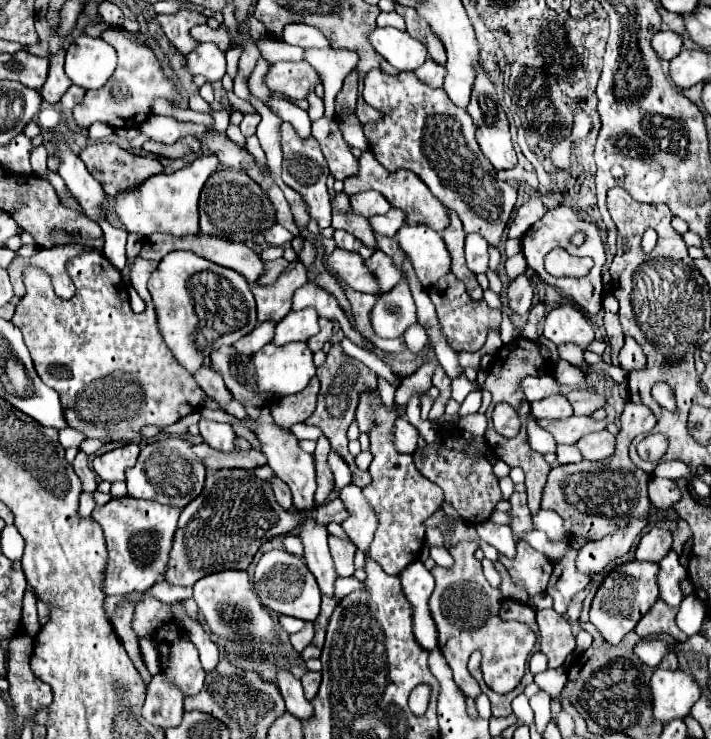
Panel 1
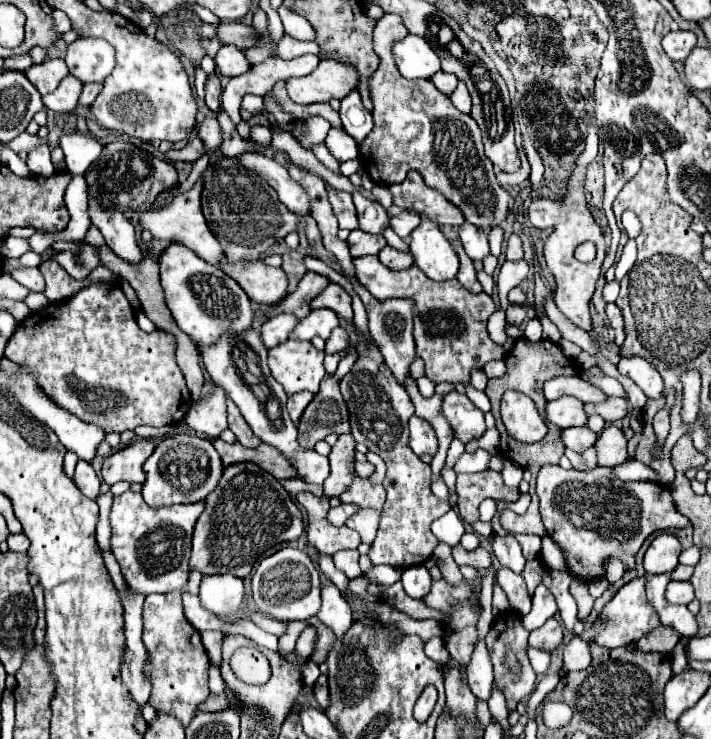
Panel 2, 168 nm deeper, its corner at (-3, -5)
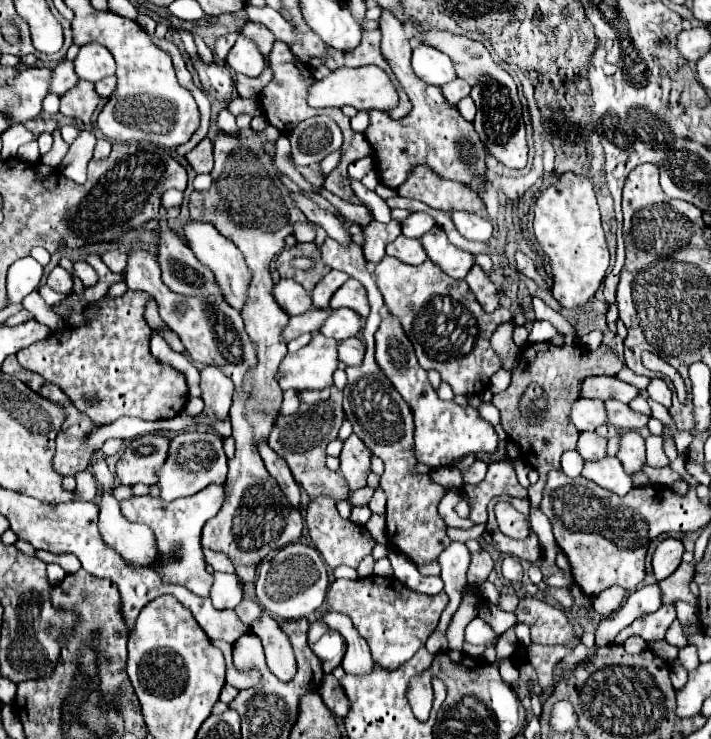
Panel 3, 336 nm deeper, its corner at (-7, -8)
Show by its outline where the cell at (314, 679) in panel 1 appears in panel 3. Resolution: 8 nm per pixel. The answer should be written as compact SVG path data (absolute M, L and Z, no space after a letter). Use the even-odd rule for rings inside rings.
M326 674L324 676L324 682L320 686L320 696L324 700L324 704L338 716L338 718L344 718L348 712L350 712L350 700L344 692L344 688L340 686L340 682L332 676L332 674Z

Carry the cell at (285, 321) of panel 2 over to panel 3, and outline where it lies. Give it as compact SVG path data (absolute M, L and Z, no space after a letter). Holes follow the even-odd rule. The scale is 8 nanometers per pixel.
M312 308L310 312L304 312L300 316L290 318L288 326L284 328L284 338L290 342L294 338L298 338L300 334L314 334L322 328L322 324L326 322L330 310L320 310L320 308Z

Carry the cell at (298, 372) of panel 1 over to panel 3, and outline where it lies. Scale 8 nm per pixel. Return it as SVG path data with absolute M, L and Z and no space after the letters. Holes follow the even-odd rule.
M316 332L308 346L300 348L296 354L288 354L282 360L276 372L280 388L324 390L332 386L332 374L338 368L338 344L338 340Z

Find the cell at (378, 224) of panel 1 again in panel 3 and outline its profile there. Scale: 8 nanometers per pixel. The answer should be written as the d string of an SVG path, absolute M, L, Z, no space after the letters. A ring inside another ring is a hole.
M414 212L406 220L402 220L402 234L408 236L408 238L420 238L428 230L432 230L434 226L436 226L436 222L430 214Z

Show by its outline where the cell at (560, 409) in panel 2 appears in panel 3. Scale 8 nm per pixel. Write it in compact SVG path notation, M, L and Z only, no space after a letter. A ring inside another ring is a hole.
M580 398L574 402L570 412L572 424L584 432L584 430L596 430L598 426L606 424L606 408L602 400L588 400Z

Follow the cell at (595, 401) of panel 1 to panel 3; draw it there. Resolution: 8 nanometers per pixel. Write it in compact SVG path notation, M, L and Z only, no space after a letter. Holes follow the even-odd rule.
M606 400L606 410L608 410L608 424L612 424L618 430L640 430L648 424L648 416L636 414L630 410L628 404L622 404L618 400Z

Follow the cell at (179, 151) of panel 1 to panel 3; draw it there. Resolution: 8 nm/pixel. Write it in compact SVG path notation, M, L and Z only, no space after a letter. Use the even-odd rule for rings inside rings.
M204 138L194 150L190 150L186 154L190 166L202 174L202 172L212 172L212 166L214 166L214 158L212 158L212 142L210 138Z

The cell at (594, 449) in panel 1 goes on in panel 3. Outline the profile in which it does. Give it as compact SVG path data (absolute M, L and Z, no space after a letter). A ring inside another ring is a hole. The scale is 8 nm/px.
M624 432L622 434L618 460L622 462L622 466L628 474L642 470L642 466L646 462L646 450L644 450L644 438L638 432Z

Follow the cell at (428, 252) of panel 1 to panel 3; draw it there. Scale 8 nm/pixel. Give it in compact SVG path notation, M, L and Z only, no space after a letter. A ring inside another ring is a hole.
M434 226L430 232L426 232L426 236L422 236L420 242L428 258L436 262L452 278L464 278L474 266L474 254L456 248L446 238L446 232L440 226Z

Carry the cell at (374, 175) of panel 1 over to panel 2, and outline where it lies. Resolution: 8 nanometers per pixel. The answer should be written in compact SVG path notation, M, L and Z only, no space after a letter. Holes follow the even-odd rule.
M410 171L404 183L390 185L390 193L394 197L394 205L416 211L420 217L434 221L436 225L462 225L464 217L450 201L446 201L436 189L430 189L420 173Z

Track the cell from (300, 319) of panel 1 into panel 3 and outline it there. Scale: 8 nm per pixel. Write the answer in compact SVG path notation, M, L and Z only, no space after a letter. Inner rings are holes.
M350 308L332 310L328 320L324 322L324 326L320 328L320 332L324 336L336 338L336 340L346 340L346 338L358 336L360 330L362 330L362 318Z

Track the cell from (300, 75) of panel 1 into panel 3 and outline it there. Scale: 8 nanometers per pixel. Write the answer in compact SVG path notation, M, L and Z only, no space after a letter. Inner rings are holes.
M360 66L360 68L338 68L328 78L318 80L310 86L308 104L314 108L326 108L326 106L338 106L344 104L354 106L356 110L392 110L398 106L398 92L392 84L390 76L378 68L378 66Z

